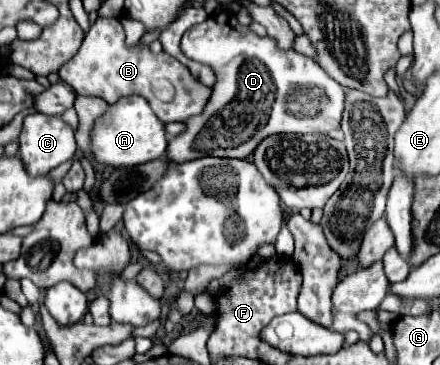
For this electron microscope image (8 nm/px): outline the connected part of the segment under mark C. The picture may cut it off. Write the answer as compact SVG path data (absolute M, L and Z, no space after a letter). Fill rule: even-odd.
M39 112L25 116L23 130L21 130L21 136L19 136L19 154L21 154L21 158L27 166L27 172L31 176L33 174L41 176L41 174L51 172L59 164L73 158L75 150L77 150L77 144L75 144L73 128L67 122L63 122L59 116L43 116Z

